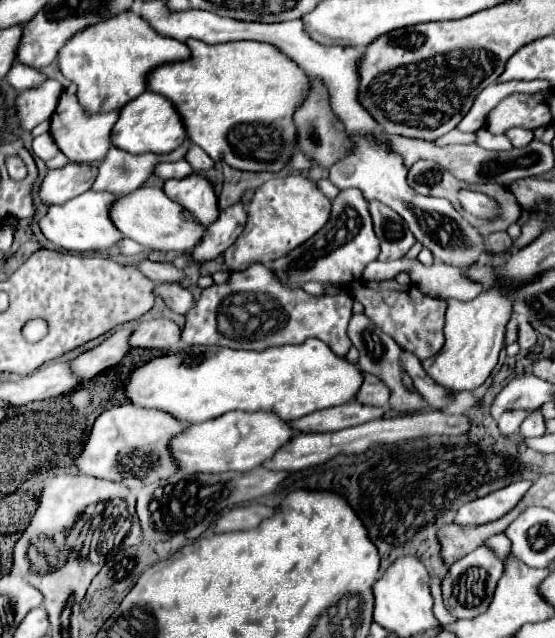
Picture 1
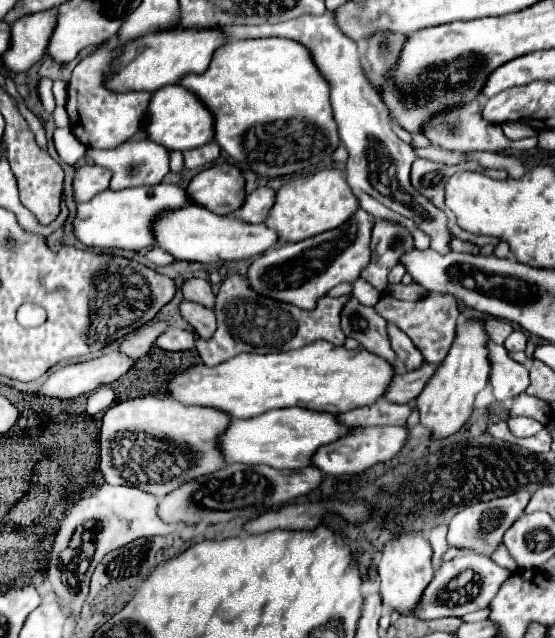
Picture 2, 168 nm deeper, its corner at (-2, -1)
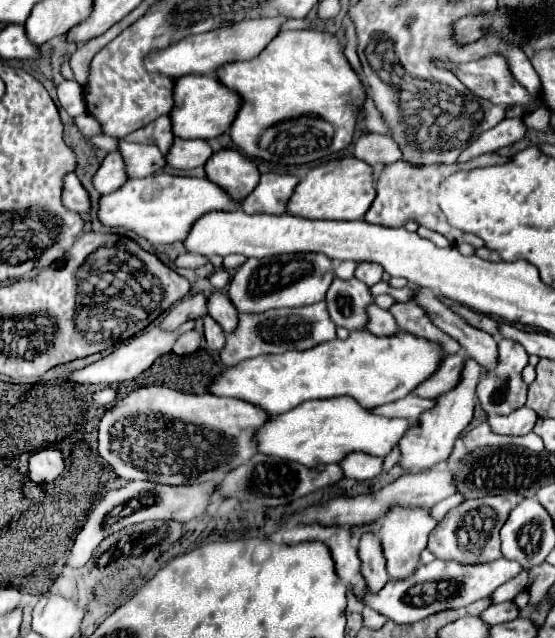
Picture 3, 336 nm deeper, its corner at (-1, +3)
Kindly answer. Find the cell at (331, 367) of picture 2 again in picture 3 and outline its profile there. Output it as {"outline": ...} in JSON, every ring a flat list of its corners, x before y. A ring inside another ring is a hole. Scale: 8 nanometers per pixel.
{"outline":[[354,330,346,340,330,340,304,352,266,354,244,364,222,370,210,392,236,396,270,412,284,414,306,400,352,396,364,408,376,408,412,394,442,364,444,352,438,342,418,338,406,330,392,336,374,336,368,330]]}

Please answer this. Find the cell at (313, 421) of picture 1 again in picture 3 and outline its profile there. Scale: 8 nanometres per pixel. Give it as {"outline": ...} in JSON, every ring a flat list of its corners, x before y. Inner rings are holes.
{"outline":[[410,394,398,402,384,404,374,408,372,412,382,412,382,416,396,416,396,418,408,418,408,420,418,420,418,416,430,408,436,406,436,400,426,400,416,394]]}

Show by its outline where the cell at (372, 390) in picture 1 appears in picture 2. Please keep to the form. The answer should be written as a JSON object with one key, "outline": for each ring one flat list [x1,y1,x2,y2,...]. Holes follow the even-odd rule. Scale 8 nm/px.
{"outline":[[423,364,419,370,407,372,405,368,397,368,387,392,385,392,385,400,395,402,395,404,407,404,409,400,417,398,425,386,425,382,433,376,437,364]]}

